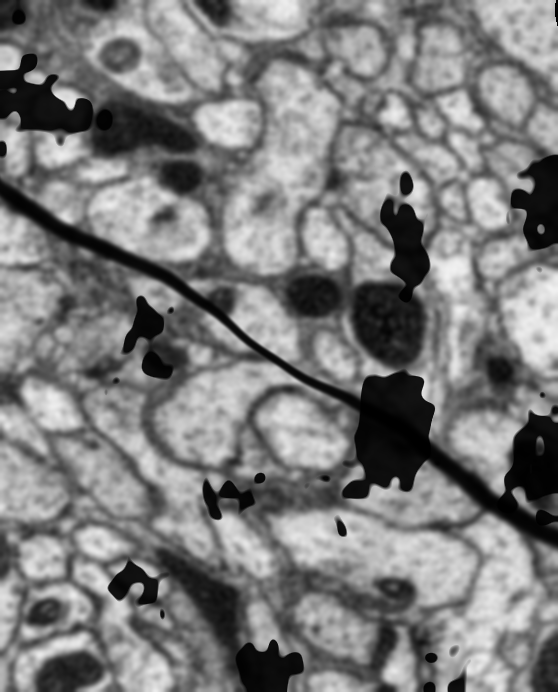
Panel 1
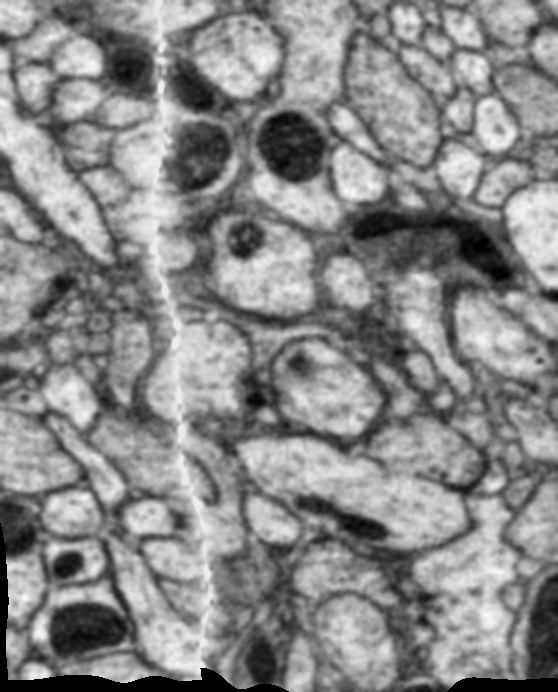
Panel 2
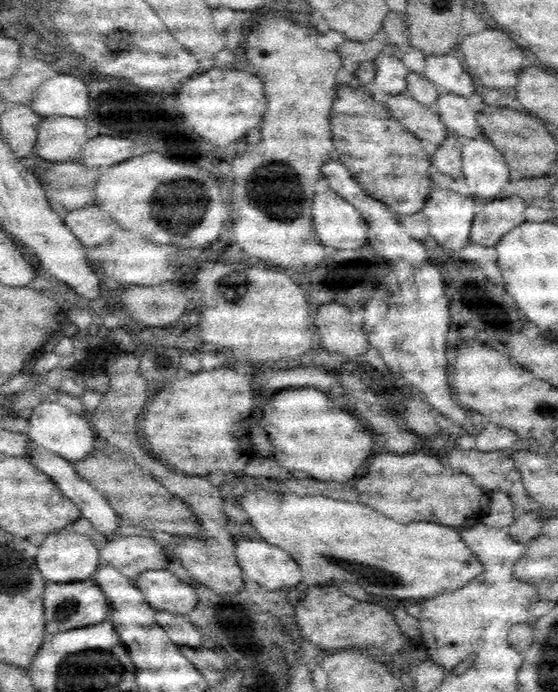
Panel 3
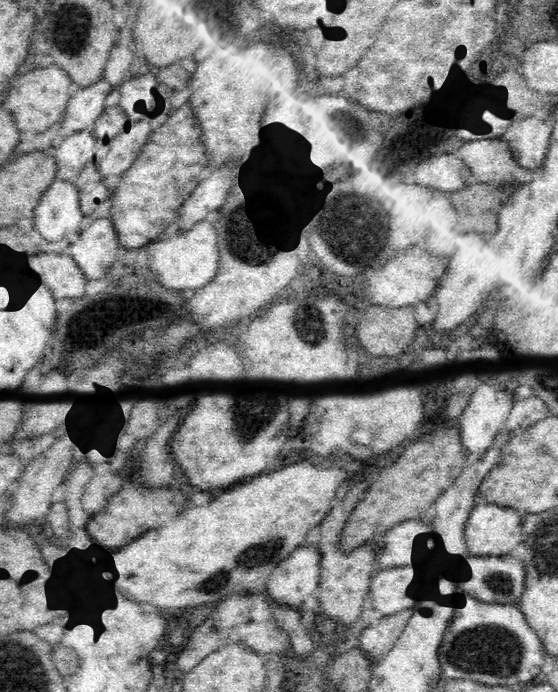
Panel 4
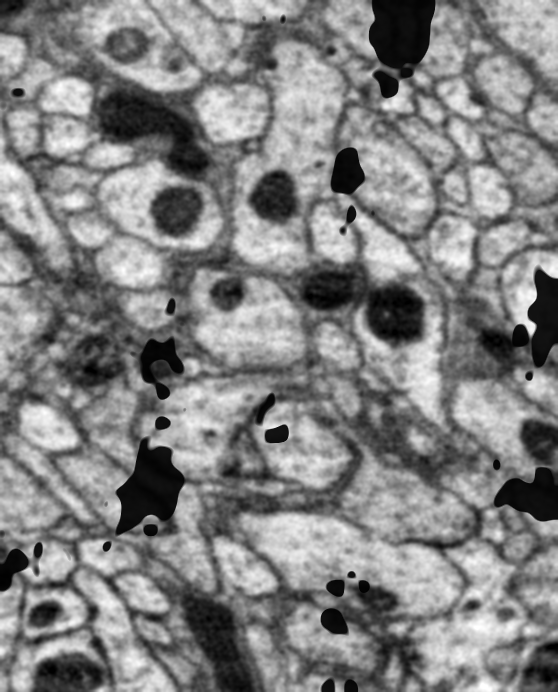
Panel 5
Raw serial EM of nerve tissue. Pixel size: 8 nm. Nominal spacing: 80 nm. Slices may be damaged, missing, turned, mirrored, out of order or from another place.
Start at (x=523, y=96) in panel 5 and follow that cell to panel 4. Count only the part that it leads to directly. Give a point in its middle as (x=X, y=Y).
(x=38, y=99)

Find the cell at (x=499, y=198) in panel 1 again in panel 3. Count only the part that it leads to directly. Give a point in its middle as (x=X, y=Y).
(x=486, y=170)

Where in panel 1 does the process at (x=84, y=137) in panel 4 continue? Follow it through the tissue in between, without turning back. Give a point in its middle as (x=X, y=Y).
(x=470, y=151)

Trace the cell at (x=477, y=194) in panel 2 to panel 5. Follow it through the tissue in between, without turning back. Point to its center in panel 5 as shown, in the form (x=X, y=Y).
(x=498, y=243)

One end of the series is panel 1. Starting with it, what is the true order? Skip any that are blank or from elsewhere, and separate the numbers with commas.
1, 5, 3, 2, 4

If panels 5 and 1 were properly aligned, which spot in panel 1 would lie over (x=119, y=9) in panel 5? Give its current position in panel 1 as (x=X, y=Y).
(x=113, y=19)

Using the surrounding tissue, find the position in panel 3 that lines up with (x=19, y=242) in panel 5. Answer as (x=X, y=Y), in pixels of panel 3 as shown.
(x=21, y=242)

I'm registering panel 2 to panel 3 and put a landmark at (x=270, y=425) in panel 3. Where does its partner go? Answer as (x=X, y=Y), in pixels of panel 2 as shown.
(x=275, y=377)

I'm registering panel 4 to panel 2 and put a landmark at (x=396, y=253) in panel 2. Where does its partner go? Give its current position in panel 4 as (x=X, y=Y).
(x=160, y=344)

